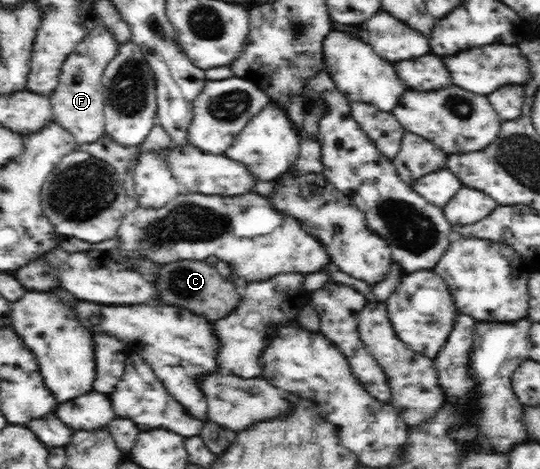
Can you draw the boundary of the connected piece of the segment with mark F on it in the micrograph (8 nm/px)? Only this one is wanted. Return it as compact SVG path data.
M93 26L88 36L76 46L76 52L70 54L60 69L60 81L50 97L54 120L69 131L78 143L92 144L105 135L104 127L104 91L102 77L106 65L113 60L121 44L115 36L103 26Z

